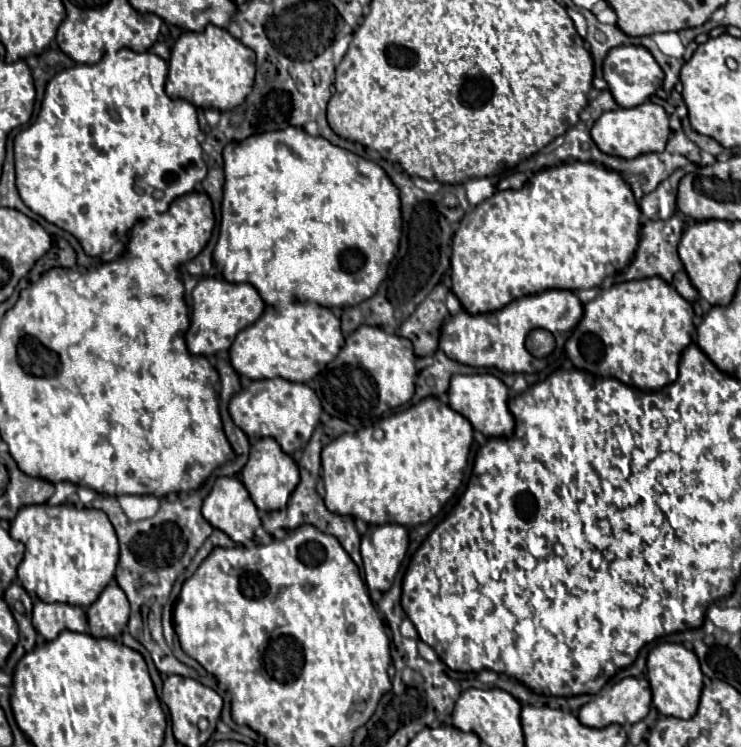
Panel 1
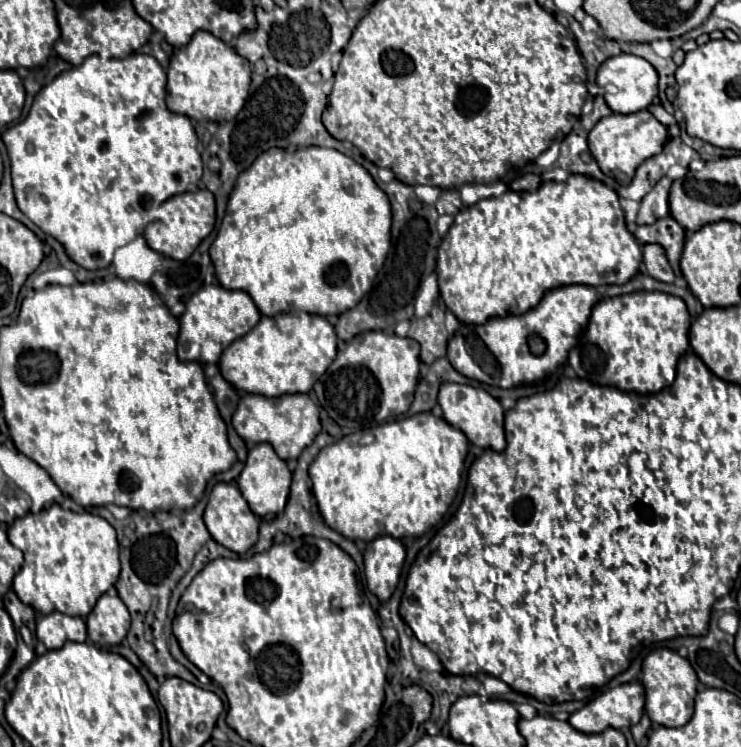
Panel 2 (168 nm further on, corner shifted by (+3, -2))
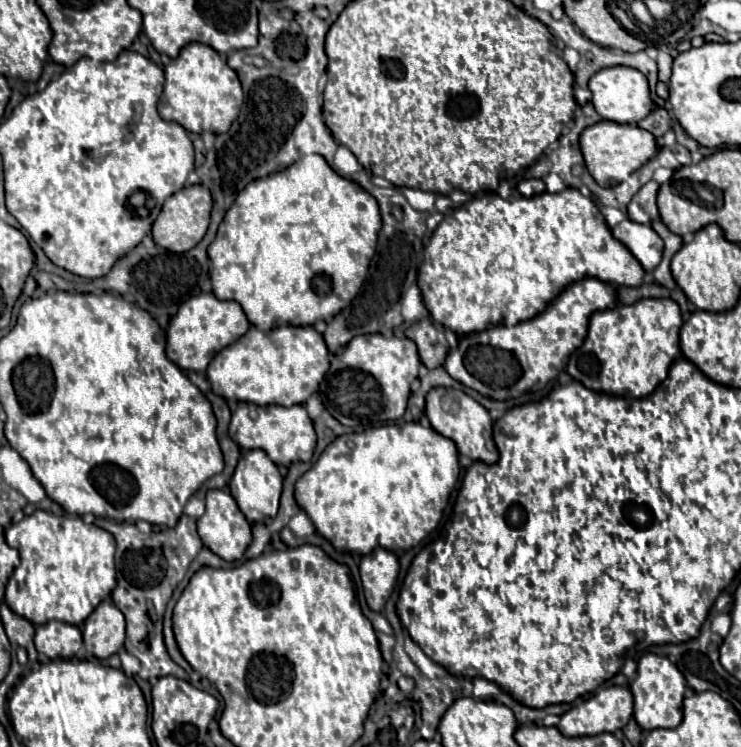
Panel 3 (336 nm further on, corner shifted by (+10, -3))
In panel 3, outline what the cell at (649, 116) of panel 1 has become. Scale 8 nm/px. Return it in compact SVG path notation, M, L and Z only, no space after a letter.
M599 121L587 127L581 133L579 143L585 167L601 187L611 187L625 181L635 169L643 167L657 153L655 137L649 131L643 131L637 125L619 125L613 121Z

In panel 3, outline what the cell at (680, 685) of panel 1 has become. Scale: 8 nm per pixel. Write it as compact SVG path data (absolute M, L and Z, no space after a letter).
M647 653L639 659L637 667L637 677L631 683L631 693L633 693L633 717L639 723L641 729L651 731L651 729L673 729L681 723L683 719L683 693L687 689L685 677L681 671L661 655Z

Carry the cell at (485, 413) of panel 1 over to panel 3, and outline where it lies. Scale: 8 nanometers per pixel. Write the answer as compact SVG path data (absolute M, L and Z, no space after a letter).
M445 387L431 389L427 393L425 415L431 423L431 427L439 435L451 439L457 445L457 451L461 455L467 455L473 461L483 461L483 463L489 463L489 465L499 459L497 451L487 451L485 439L483 439L483 433L491 431L491 417L487 413L487 409L483 405L479 405L475 399L471 399L467 393L455 391L455 389L445 389Z

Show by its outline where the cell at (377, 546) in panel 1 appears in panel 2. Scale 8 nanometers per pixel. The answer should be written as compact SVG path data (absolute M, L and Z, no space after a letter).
M378 536L366 544L364 550L366 586L374 596L378 596L378 600L384 602L392 596L400 578L404 558L406 550L402 550L402 542L398 538Z

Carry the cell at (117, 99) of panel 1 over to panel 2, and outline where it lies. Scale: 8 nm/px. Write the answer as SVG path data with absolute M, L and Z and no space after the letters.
M92 54L84 60L84 64L62 72L56 76L46 88L38 92L34 98L34 104L30 108L30 114L26 120L14 124L1 135L2 142L6 144L10 164L12 164L12 185L18 208L46 234L54 236L58 242L64 244L68 256L82 268L86 270L96 270L96 268L106 268L112 262L112 254L118 246L128 244L136 236L142 234L144 226L156 220L156 208L164 204L168 198L192 190L200 178L202 178L202 158L196 150L198 146L198 136L194 132L194 126L188 116L182 114L172 114L166 106L166 72L158 64L156 58L148 54L130 54L126 58L100 58L98 54Z

